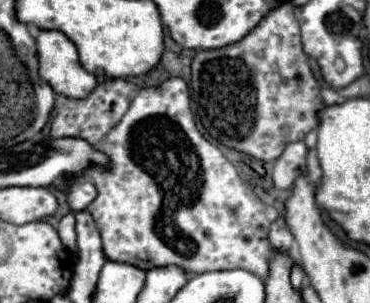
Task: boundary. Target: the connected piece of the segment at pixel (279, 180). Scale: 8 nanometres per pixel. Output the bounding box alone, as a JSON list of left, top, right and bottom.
[273,141,307,189]

